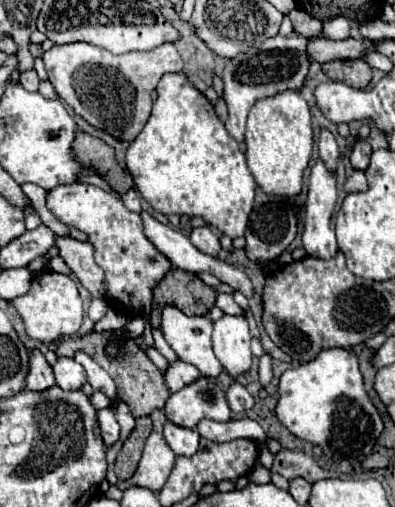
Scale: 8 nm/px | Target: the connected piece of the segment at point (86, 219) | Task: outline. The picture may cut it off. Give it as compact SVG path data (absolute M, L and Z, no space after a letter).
M67 184L67 186L57 186L49 190L47 208L63 224L75 226L87 234L87 242L95 248L95 262L105 272L103 284L109 296L107 300L115 304L113 308L117 312L123 312L127 318L131 316L145 318L145 330L141 336L135 338L135 342L145 352L153 348L155 342L153 342L151 324L149 324L153 288L161 282L161 278L165 278L167 272L173 270L173 264L145 236L141 214L127 210L121 198L91 184Z

